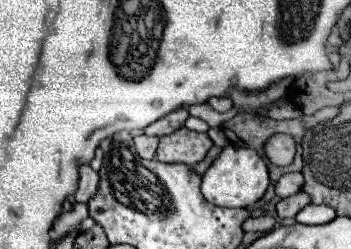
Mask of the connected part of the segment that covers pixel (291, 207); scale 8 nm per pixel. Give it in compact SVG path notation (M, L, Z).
M298 192L298 194L294 194L294 196L288 196L288 198L280 200L280 202L276 204L276 212L278 212L280 218L296 216L296 214L298 214L306 204L310 204L310 202L312 202L312 200L310 200L308 194Z

